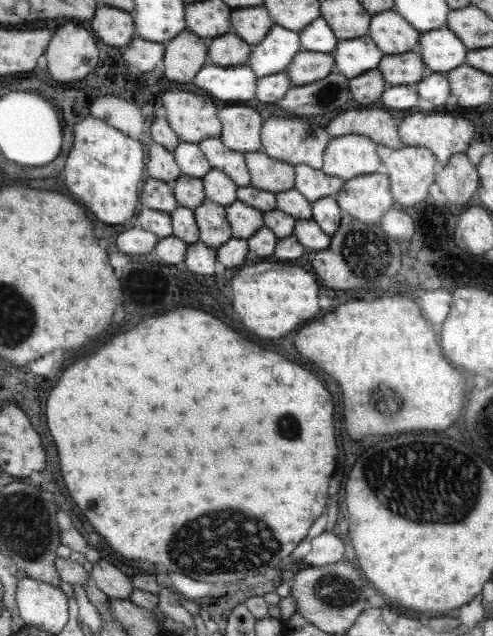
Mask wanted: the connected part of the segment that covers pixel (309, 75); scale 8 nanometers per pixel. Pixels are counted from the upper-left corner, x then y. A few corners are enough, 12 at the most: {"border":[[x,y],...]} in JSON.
{"border":[[302,49],[284,73],[294,86],[335,71],[332,53]]}

